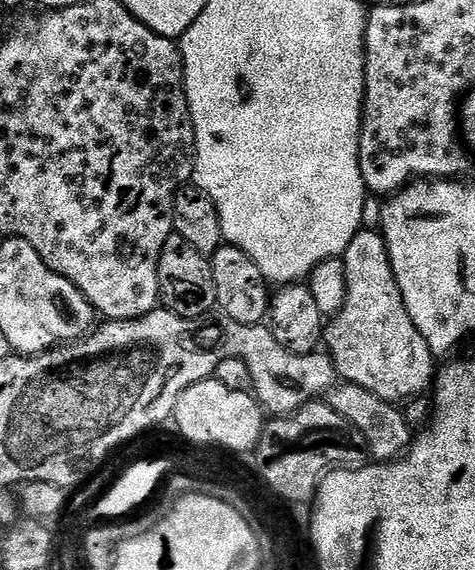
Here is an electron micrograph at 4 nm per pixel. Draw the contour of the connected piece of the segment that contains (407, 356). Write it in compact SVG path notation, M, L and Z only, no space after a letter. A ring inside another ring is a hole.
M360 229L357 236L342 254L345 264L345 304L341 312L337 312L325 326L325 350L335 363L336 375L343 382L352 382L373 396L381 396L381 400L392 404L403 404L408 400L426 395L432 389L433 379L437 374L436 355L432 354L429 344L425 344L425 336L417 332L409 312L405 308L405 300L401 296L401 288L393 276L393 268L389 264L389 252L378 229Z

